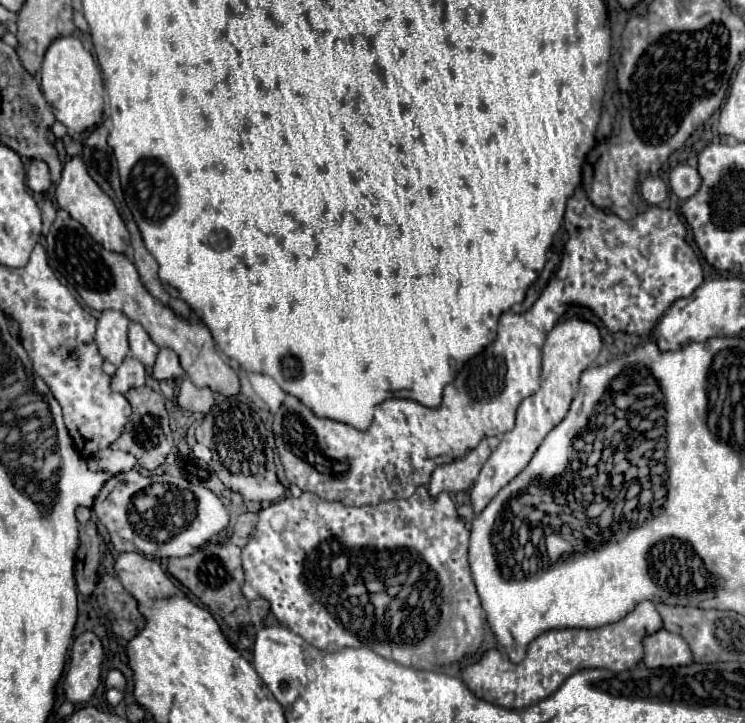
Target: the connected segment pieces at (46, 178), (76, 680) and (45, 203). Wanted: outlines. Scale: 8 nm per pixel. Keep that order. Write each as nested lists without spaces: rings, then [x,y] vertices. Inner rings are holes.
[[[32,160],[30,168],[28,168],[28,178],[26,184],[32,192],[48,192],[52,182],[50,182],[50,172],[48,172],[48,164],[44,160]]]
[[[94,632],[80,634],[70,650],[68,672],[62,684],[66,700],[72,704],[88,702],[100,684],[102,644]]]
[[[48,196],[42,200],[42,220],[44,220],[44,228],[42,228],[42,234],[48,234],[52,222],[54,222],[54,216],[56,216],[56,208],[52,204],[52,200],[48,200]]]

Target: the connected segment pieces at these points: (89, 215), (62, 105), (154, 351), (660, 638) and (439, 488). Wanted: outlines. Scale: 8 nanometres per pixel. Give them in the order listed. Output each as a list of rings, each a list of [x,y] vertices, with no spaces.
[[[72,156],[66,162],[66,166],[62,170],[62,180],[54,188],[54,198],[56,198],[58,206],[62,210],[66,210],[74,220],[78,220],[98,244],[102,244],[106,250],[112,250],[112,252],[126,252],[126,248],[130,244],[130,234],[112,202],[112,198],[92,180],[92,176],[88,174],[88,168],[84,166],[80,156]]]
[[[75,35],[56,38],[46,54],[40,68],[40,90],[50,104],[52,114],[70,132],[84,132],[100,122],[104,110],[104,82],[100,68],[96,66],[92,54],[84,48],[81,39]]]
[[[130,322],[128,326],[128,342],[130,342],[130,352],[136,360],[140,360],[144,366],[152,366],[156,356],[158,356],[158,346],[150,340],[150,336],[146,334],[146,330],[136,324]]]
[[[660,630],[644,638],[644,664],[648,668],[656,666],[688,666],[692,664],[692,650],[678,634]]]
[[[486,440],[478,444],[478,448],[466,452],[462,458],[442,464],[434,470],[428,492],[432,498],[436,498],[440,492],[464,492],[474,484],[474,478],[480,474],[482,464],[490,456],[490,446]]]

